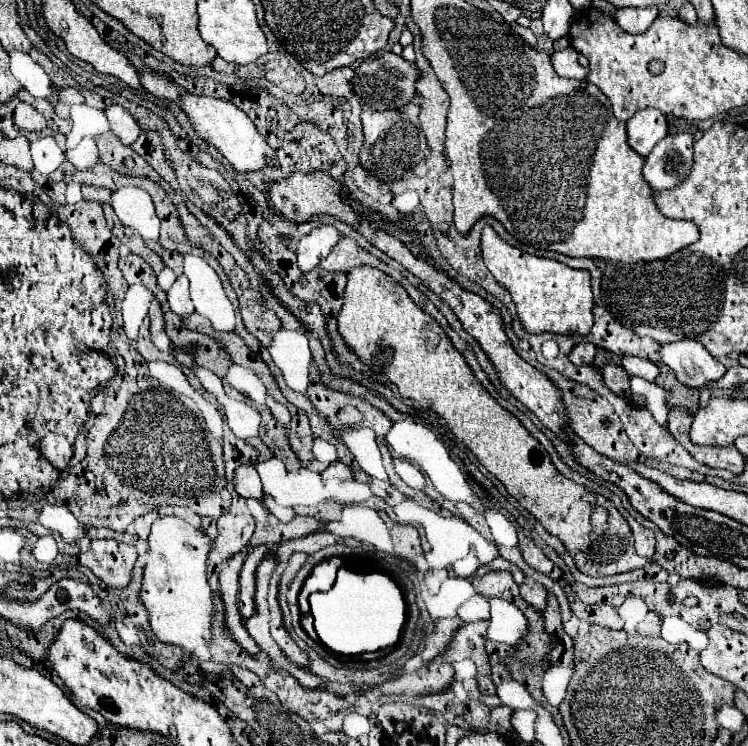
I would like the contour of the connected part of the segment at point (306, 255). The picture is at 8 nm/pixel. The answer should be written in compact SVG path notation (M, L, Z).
M318 226L310 234L302 236L302 240L298 242L298 252L296 252L298 268L304 272L314 270L326 258L326 254L330 254L332 246L338 240L340 240L340 234L334 226Z

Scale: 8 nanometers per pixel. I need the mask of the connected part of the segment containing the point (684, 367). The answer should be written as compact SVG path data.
M696 340L662 344L658 354L662 364L666 364L676 378L690 388L702 388L708 382L722 378L726 372L726 368Z

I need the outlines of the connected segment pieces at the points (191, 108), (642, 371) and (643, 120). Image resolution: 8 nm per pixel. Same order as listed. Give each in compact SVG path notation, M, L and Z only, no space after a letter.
M138 72L138 74L148 92L152 92L154 96L166 102L174 102L178 108L182 108L188 114L196 134L204 142L214 146L236 172L258 172L258 170L264 170L266 166L278 166L276 152L266 144L262 134L250 122L250 118L242 114L242 110L238 110L232 102L218 100L218 98L206 98L206 96L192 96L180 86L172 84L166 76L156 74L156 72Z
M624 356L622 362L620 362L622 370L628 374L628 376L640 376L648 382L654 382L656 376L658 376L658 366L650 360L642 360L642 358L634 358L634 356Z
M654 108L638 110L626 122L626 134L628 134L630 148L634 152L638 152L640 156L646 156L646 154L650 154L654 144L660 142L662 136L668 134L666 116Z

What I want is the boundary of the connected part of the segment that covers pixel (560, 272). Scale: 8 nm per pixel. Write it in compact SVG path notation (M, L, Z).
M488 226L482 232L482 258L486 268L496 278L496 282L510 292L516 304L520 324L528 334L542 334L542 332L564 334L564 336L590 334L590 328L594 324L592 320L594 298L588 270L572 270L562 262L530 256L518 248L512 248Z

